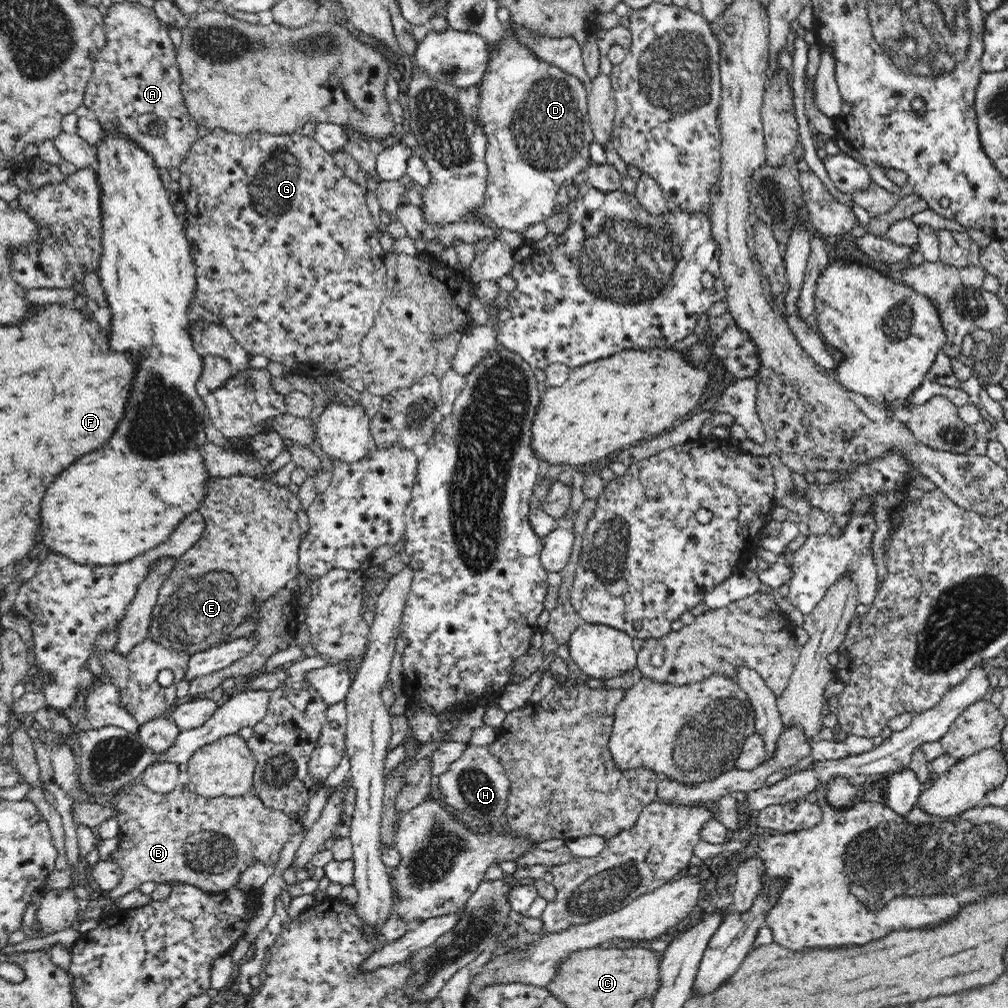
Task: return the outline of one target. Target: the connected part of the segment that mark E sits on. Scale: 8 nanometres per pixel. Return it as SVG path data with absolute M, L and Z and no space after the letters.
M234 475L228 478L210 477L207 482L206 496L198 510L200 515L204 517L204 532L202 532L202 536L192 548L176 559L175 566L171 569L170 577L163 581L157 604L152 610L148 637L166 649L174 649L175 652L187 652L188 655L206 652L210 648L228 643L229 635L252 614L256 614L260 610L258 609L260 604L266 604L270 598L278 598L278 592L286 586L292 585L298 577L300 573L300 568L298 568L298 564L300 564L298 549L303 539L303 534L300 532L300 527L298 527L297 514L299 509L300 499L298 495L293 494L288 487L277 486L272 480L262 481L262 479L246 475Z

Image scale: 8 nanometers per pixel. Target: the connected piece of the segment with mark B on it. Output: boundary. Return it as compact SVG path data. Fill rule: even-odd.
M139 781L119 797L114 807L119 810L119 845L112 854L112 861L122 869L123 875L118 886L108 891L106 904L102 906L99 916L122 910L117 902L144 882L185 882L206 892L228 890L239 881L241 874L252 862L260 861L274 866L274 862L279 860L282 847L299 826L297 818L264 807L262 799L250 795L250 792L242 796L222 795L210 799L200 796L191 782L185 786L178 785L169 793L160 794Z

